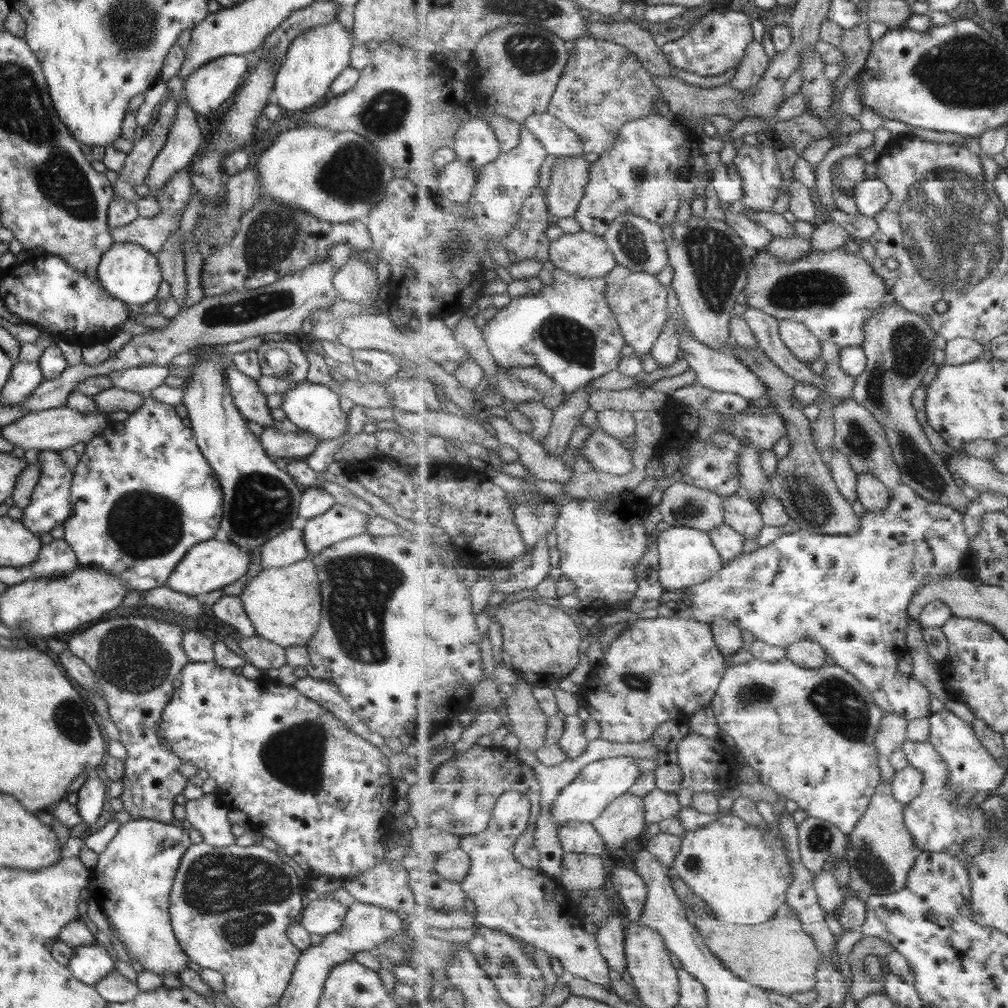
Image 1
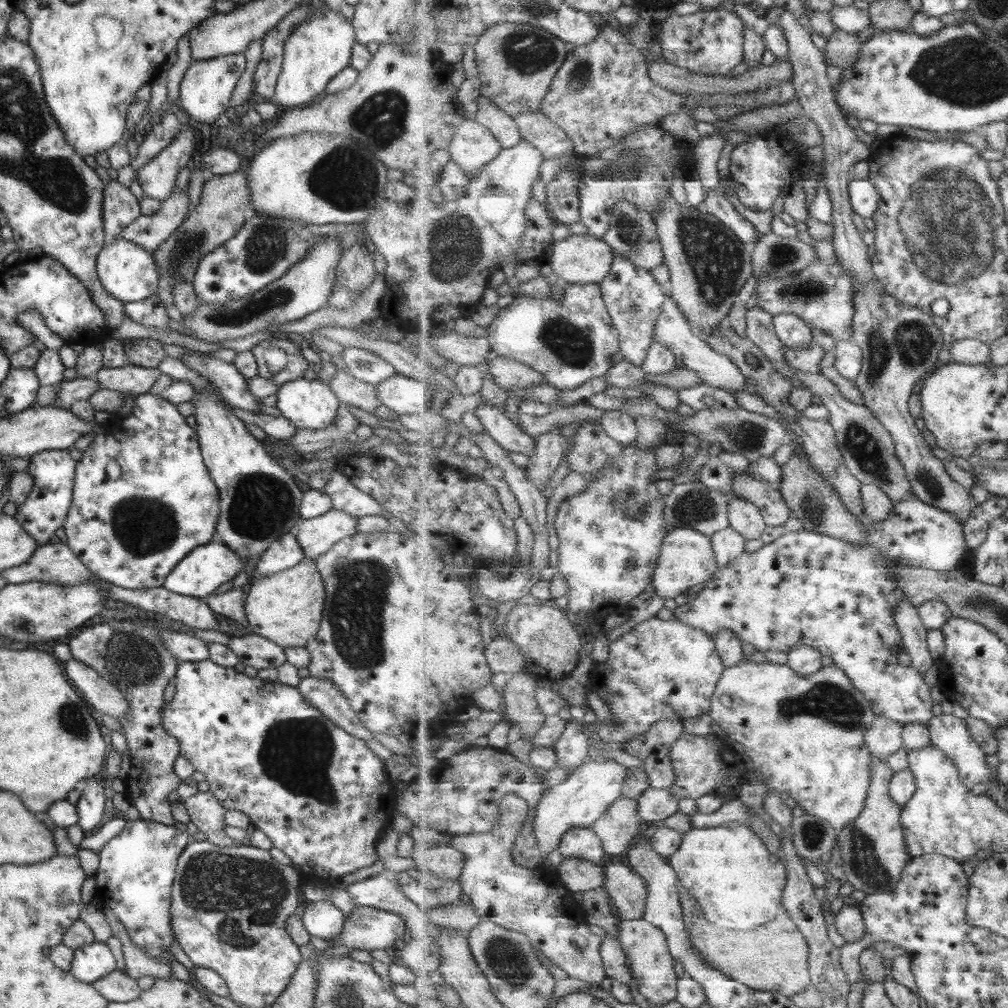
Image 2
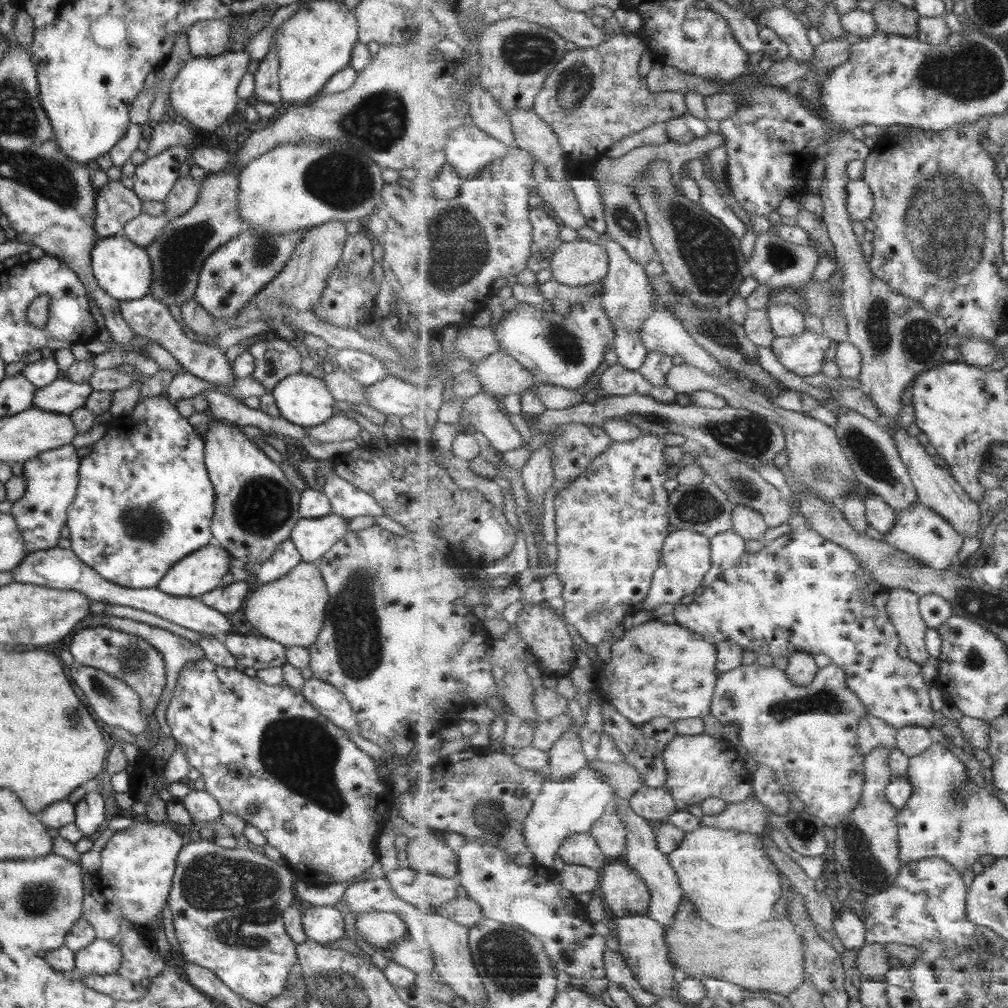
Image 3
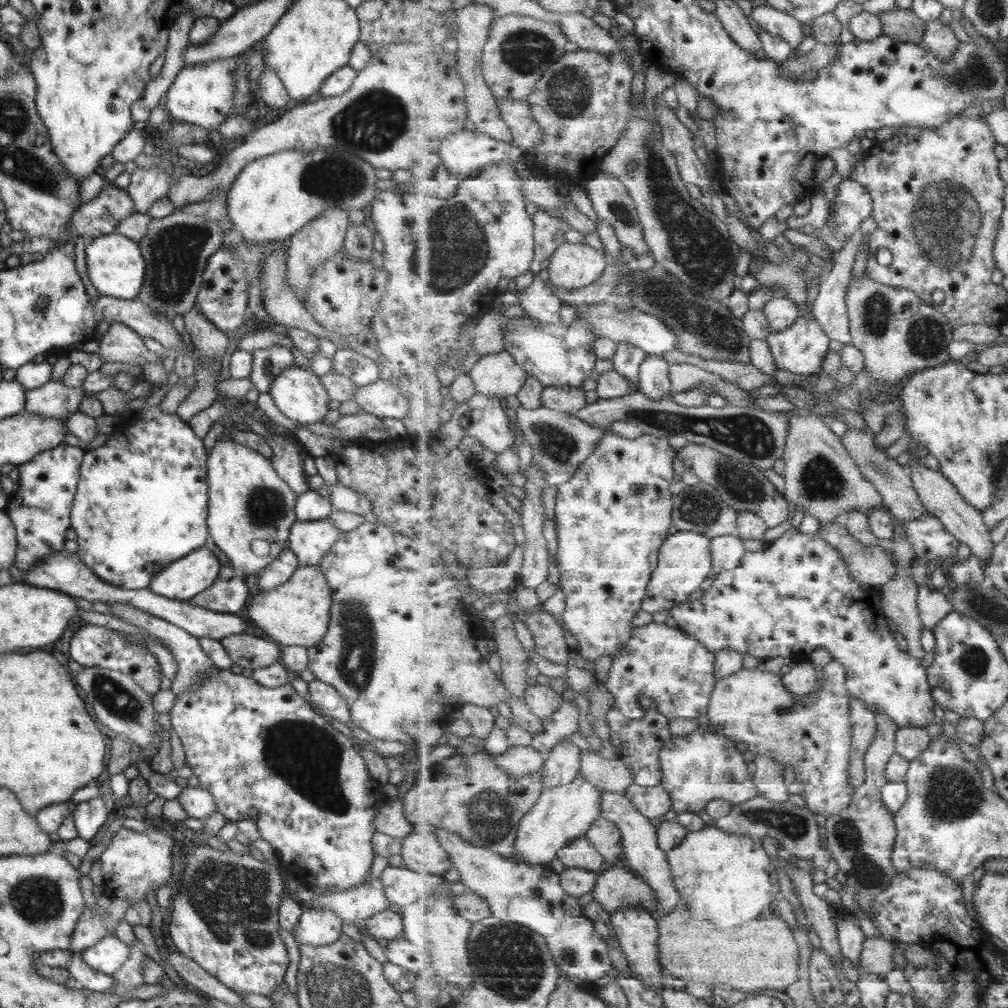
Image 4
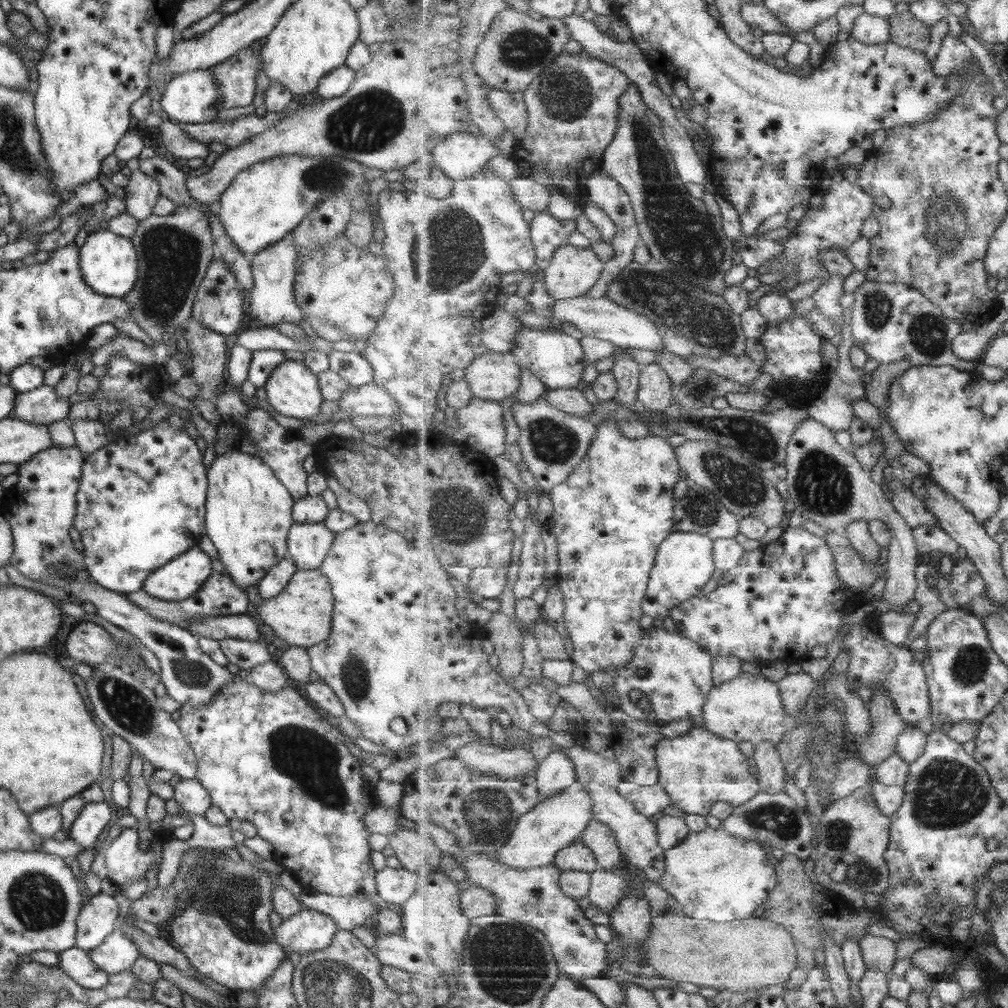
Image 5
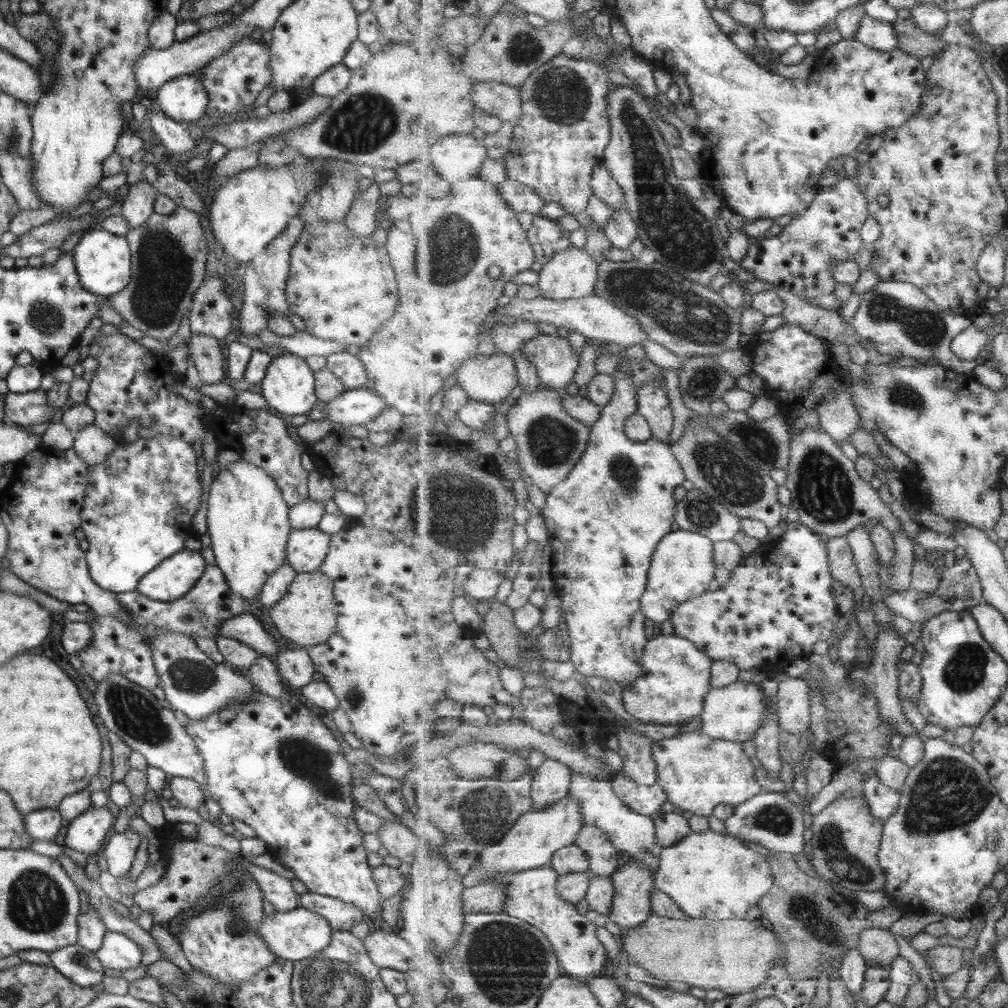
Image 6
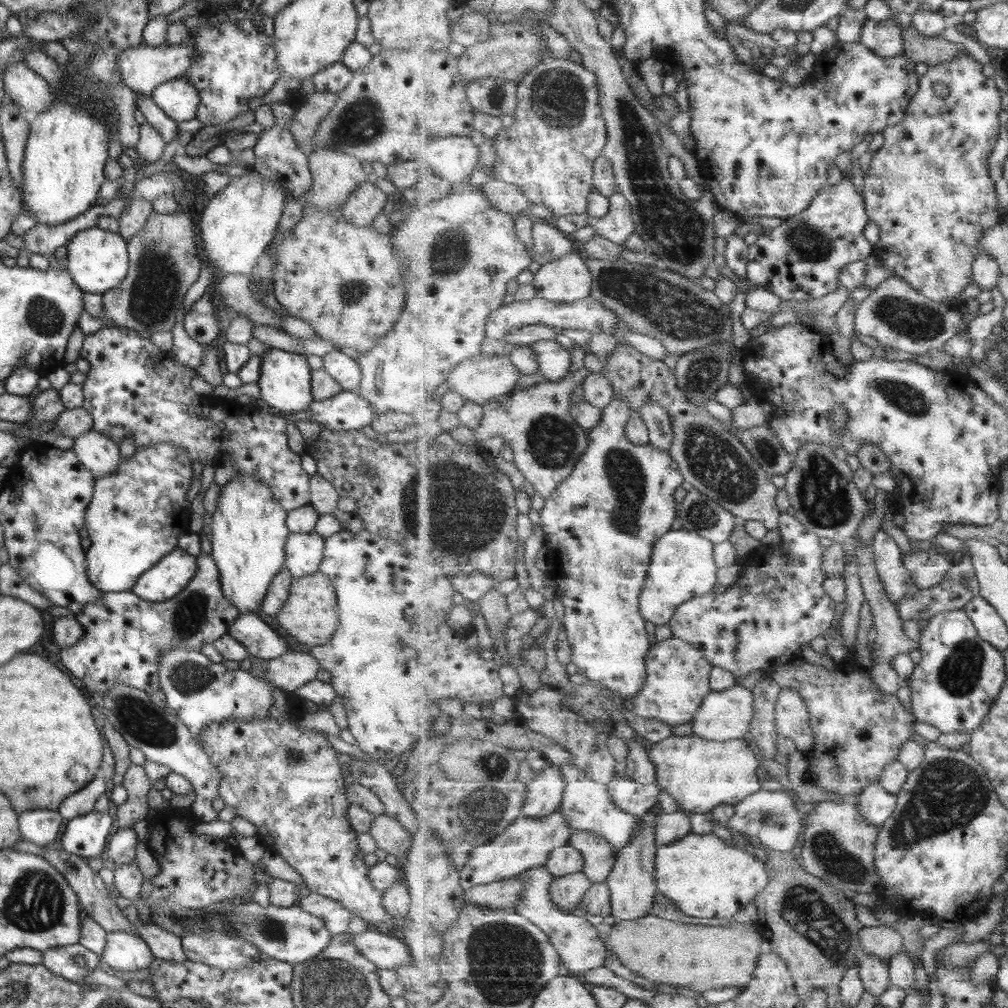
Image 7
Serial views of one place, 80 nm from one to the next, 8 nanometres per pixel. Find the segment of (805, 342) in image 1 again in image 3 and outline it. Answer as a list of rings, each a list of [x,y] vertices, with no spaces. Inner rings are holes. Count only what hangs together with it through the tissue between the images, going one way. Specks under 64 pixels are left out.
[[[791,303],[768,304],[767,311],[776,336],[795,336],[807,329],[804,314]]]

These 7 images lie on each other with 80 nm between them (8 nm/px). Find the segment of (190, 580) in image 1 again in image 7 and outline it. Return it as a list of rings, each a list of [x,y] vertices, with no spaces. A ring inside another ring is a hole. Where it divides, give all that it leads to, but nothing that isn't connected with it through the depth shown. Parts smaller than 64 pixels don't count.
[[[177,547],[145,570],[133,584],[130,592],[147,602],[161,602],[181,592],[193,578],[197,556],[189,556]]]

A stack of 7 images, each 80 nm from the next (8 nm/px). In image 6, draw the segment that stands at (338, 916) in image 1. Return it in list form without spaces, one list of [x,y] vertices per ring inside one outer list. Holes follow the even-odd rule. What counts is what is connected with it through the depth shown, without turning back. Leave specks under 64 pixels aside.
[[[299,906],[288,911],[275,911],[272,915],[263,914],[256,930],[267,950],[270,950],[277,959],[289,960],[292,963],[321,952],[329,944],[332,933],[324,918]]]

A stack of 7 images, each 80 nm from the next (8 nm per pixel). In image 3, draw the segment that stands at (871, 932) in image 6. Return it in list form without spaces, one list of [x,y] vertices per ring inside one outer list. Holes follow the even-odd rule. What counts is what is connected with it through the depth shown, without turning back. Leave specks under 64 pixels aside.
[[[865,943],[864,948],[858,951],[856,966],[865,978],[886,982],[886,974],[890,971],[889,956],[885,945]]]

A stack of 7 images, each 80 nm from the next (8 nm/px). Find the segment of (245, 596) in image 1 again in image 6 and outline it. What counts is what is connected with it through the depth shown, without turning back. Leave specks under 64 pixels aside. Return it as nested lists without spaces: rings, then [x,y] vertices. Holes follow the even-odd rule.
[[[319,570],[296,574],[285,596],[267,610],[277,632],[303,648],[323,644],[333,634],[336,622],[332,589],[333,582]]]

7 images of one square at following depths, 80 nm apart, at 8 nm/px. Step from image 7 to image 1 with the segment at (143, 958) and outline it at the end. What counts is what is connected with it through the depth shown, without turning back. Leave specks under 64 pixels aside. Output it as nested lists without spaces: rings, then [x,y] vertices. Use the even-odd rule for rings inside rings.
[[[102,945],[76,946],[72,949],[67,969],[73,978],[93,987],[114,969],[114,963]]]

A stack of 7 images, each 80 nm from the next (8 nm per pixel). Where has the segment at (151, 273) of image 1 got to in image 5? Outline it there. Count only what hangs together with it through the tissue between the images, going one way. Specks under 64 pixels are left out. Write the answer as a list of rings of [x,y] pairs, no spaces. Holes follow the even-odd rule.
[[[105,229],[89,233],[79,249],[78,265],[83,282],[93,289],[94,293],[122,298],[133,286],[137,278],[136,250],[132,242]]]

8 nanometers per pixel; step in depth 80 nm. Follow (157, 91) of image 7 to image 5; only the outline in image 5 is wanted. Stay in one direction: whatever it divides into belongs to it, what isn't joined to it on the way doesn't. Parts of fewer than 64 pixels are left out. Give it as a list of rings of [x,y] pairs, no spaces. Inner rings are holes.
[[[209,69],[175,75],[161,90],[161,114],[180,125],[205,124],[216,121],[219,114],[219,95]]]

